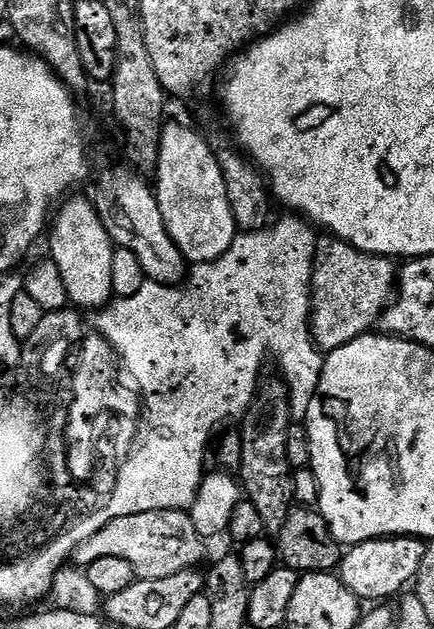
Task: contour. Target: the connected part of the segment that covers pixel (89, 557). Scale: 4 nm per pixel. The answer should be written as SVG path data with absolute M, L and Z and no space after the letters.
M157 510L156 512L136 512L136 516L114 516L100 532L92 532L84 544L76 548L72 562L79 568L96 564L96 560L108 560L108 556L116 556L116 560L128 560L132 564L138 578L163 578L176 576L176 572L193 570L202 558L204 540L196 532L196 524L192 524L189 513L184 510Z

